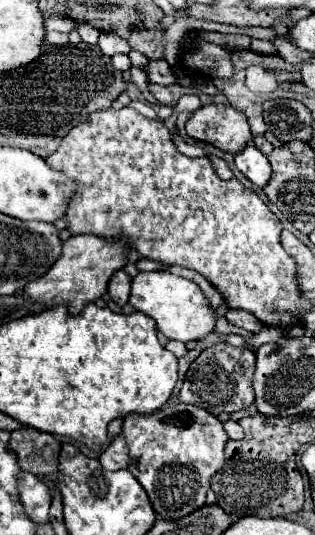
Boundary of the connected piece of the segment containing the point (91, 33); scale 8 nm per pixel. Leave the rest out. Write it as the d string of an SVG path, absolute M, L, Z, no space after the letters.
M76 23L76 31L80 33L80 37L82 37L84 43L88 43L88 45L96 45L98 43L100 31L96 31L94 27L90 27L86 23Z

